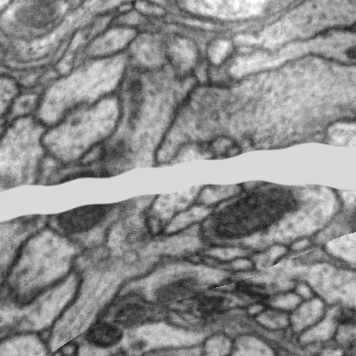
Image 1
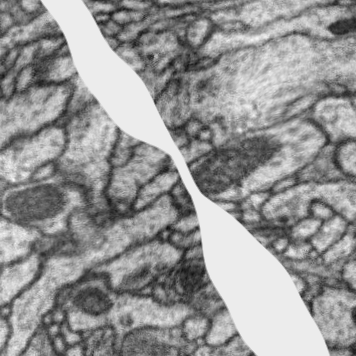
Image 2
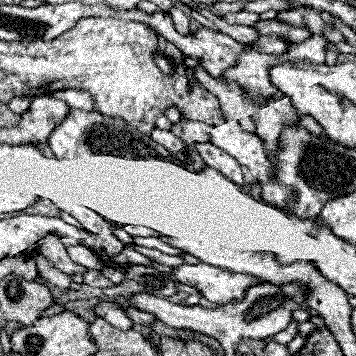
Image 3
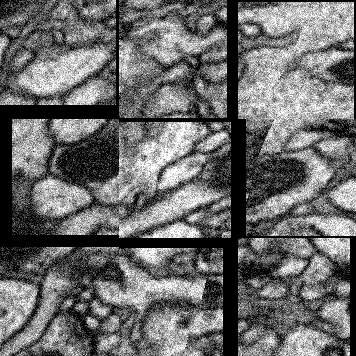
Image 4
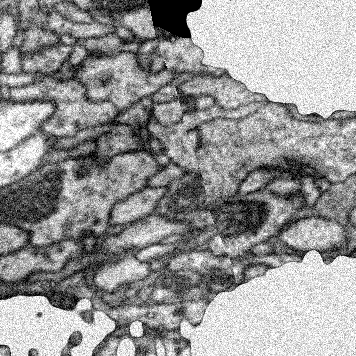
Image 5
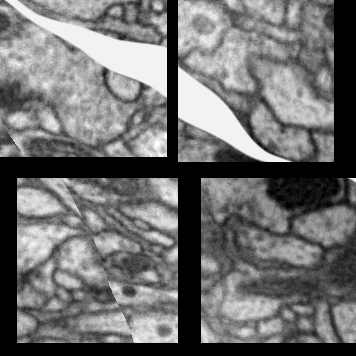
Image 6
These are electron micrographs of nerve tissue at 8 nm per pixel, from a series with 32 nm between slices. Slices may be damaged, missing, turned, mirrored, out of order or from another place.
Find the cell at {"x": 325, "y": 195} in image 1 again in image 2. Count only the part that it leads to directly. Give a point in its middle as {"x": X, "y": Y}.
{"x": 247, "y": 165}

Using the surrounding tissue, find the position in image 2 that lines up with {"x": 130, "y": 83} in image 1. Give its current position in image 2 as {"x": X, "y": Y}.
{"x": 74, "y": 112}

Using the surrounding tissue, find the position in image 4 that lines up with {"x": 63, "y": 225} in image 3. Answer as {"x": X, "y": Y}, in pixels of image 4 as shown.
{"x": 304, "y": 221}

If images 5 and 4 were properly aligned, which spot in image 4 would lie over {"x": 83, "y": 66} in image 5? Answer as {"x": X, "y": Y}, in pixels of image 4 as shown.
{"x": 130, "y": 25}

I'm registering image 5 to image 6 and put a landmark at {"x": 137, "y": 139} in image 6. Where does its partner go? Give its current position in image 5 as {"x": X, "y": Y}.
{"x": 152, "y": 162}

